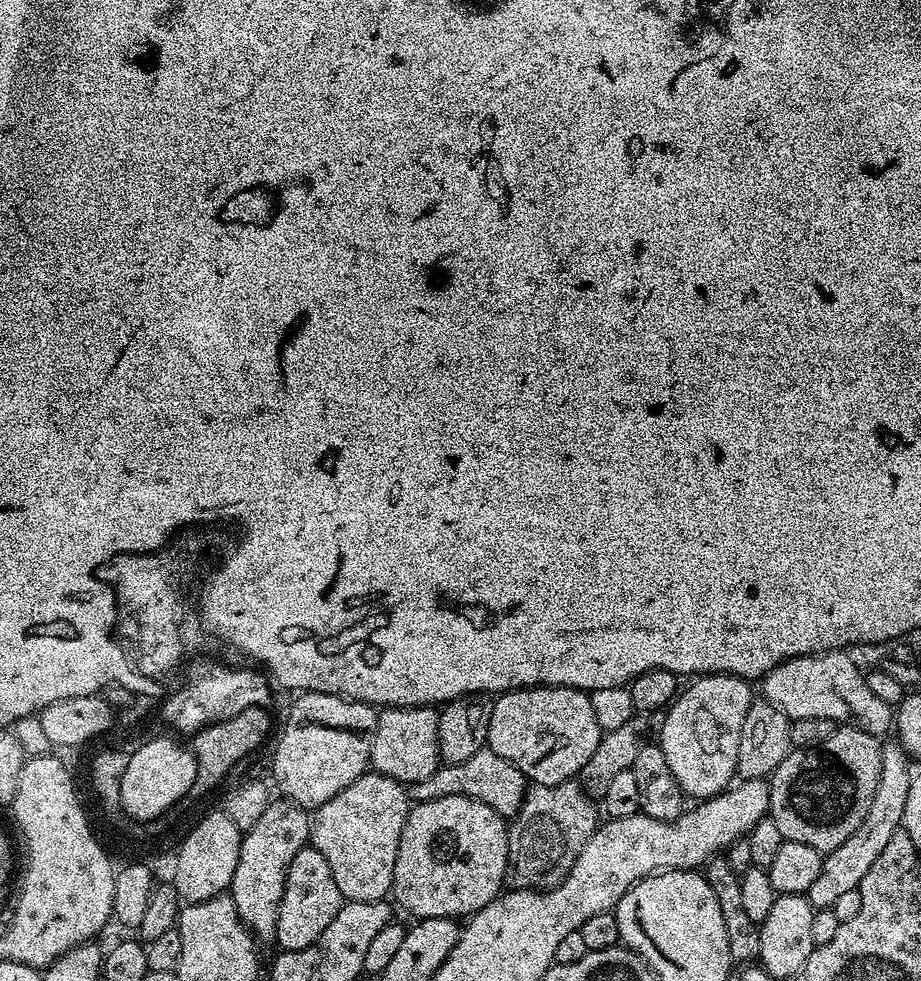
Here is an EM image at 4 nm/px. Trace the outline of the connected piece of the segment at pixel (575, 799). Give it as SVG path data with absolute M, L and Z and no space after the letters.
M575 779L554 786L529 787L522 806L508 824L508 874L512 888L557 888L570 874L582 846L596 833L598 808Z

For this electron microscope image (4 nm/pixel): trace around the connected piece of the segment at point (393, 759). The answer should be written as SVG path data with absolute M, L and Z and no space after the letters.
M435 707L423 708L384 708L377 715L376 729L370 742L370 758L368 759L371 771L381 772L383 776L394 778L402 785L422 782L422 778L430 778L434 770L440 767L442 761L438 750L438 718L439 711Z

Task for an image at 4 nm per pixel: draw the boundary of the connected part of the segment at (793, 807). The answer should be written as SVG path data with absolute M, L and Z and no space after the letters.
M837 727L826 742L817 748L797 748L772 772L768 784L768 811L770 819L778 826L778 834L790 842L802 842L814 846L822 854L833 852L866 818L872 805L874 790L878 790L878 778L882 771L882 744L879 739L861 728Z

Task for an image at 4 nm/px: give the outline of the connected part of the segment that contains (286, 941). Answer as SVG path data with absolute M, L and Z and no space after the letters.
M305 846L294 854L294 862L290 862L290 870L286 874L286 886L282 894L282 902L278 908L278 926L276 927L277 945L285 952L302 950L310 946L334 922L334 914L345 904L345 898L334 883L334 874L330 874L330 865L326 858L318 854L318 850Z

